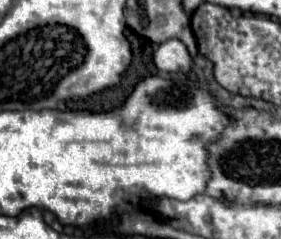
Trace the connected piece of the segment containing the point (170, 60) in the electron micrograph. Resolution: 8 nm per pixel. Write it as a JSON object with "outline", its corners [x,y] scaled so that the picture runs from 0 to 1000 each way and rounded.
{"outline":[[[619,159],[562,192],[562,209],[548,218],[548,268],[584,301],[676,301],[690,276],[662,192]]]}

